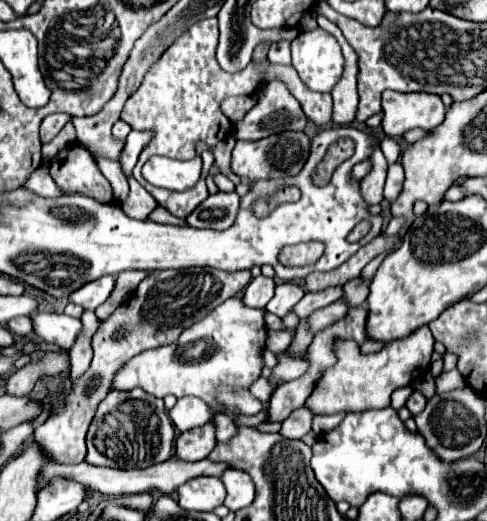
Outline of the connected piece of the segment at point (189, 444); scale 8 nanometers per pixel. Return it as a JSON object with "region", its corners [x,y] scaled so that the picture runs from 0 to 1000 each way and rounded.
{"region":[[[423,812],[407,823],[390,823],[361,843],[361,877],[378,885],[423,881],[444,854],[444,816]]]}

